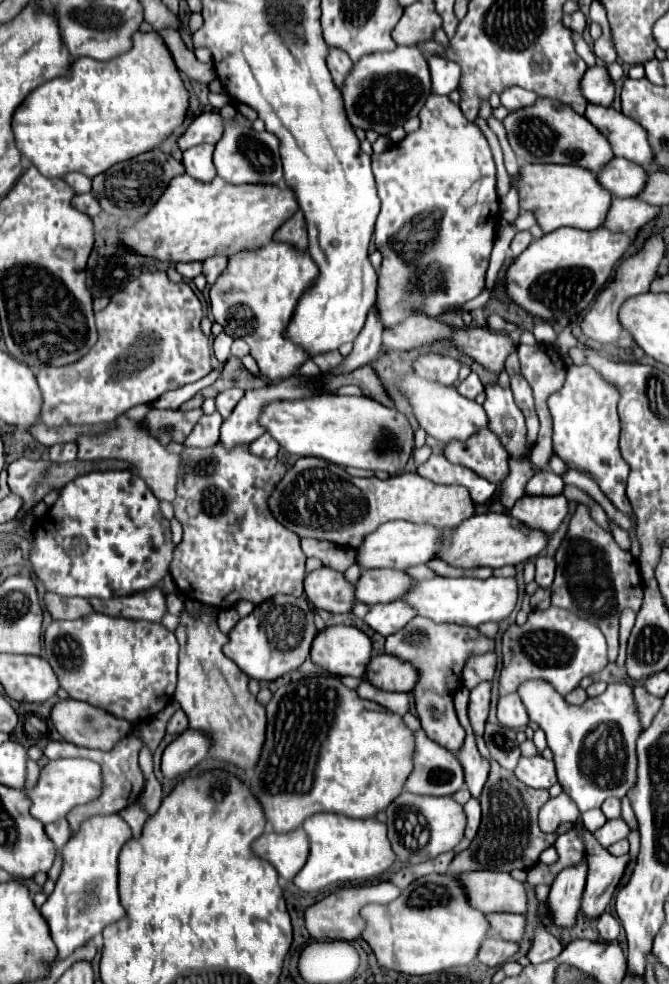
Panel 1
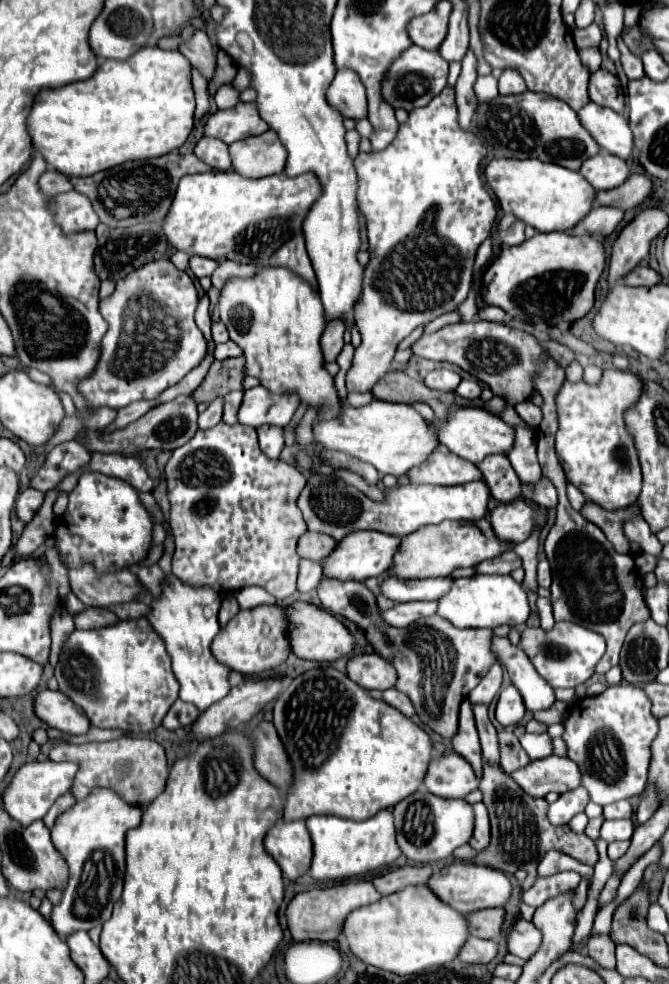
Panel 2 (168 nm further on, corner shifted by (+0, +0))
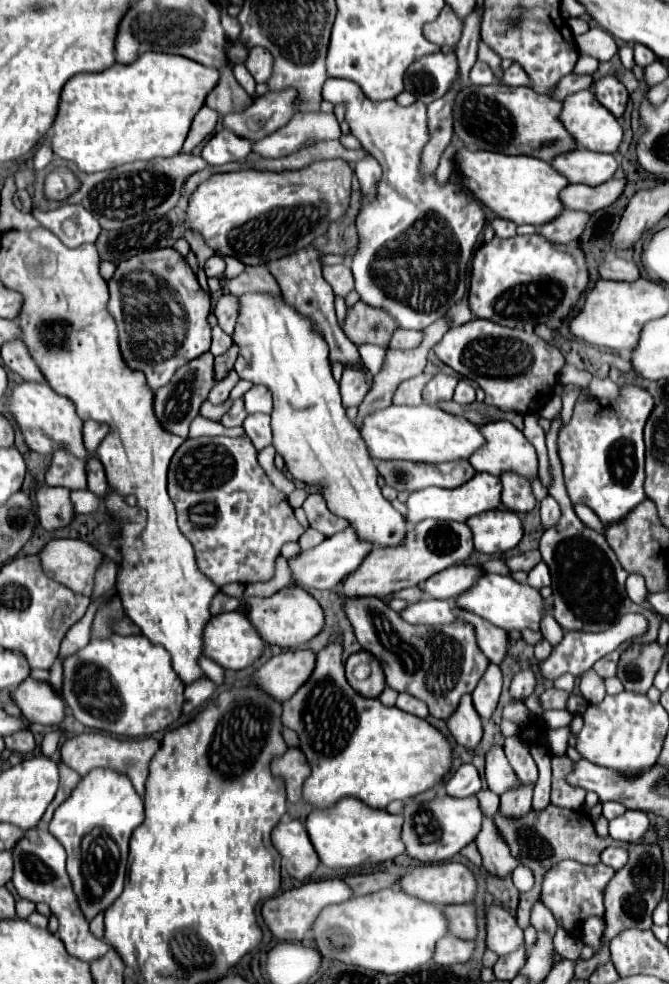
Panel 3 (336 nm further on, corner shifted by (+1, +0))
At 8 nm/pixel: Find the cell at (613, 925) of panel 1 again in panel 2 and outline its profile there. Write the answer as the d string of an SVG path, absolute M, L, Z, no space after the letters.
M596 934L588 940L588 954L592 954L592 958L596 962L600 962L600 966L604 968L614 968L616 960L614 960L614 940L610 934Z

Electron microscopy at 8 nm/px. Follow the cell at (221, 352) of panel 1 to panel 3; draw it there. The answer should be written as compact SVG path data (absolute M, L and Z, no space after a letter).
M223 294L219 298L219 302L215 304L215 316L219 320L219 326L227 334L233 334L233 328L237 324L237 316L239 316L239 296Z

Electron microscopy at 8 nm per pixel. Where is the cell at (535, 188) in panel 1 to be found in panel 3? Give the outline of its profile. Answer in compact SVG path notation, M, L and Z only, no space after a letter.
M457 148L453 164L461 176L461 184L499 218L511 220L515 224L543 226L557 218L559 212L563 212L559 190L563 190L563 186L567 186L569 182L559 172L551 170L551 166L543 160Z

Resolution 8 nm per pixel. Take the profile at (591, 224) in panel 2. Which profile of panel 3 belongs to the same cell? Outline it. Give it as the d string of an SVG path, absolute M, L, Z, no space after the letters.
M563 210L555 220L547 222L545 226L539 226L539 234L553 244L575 242L575 240L579 240L587 218L589 218L587 212Z

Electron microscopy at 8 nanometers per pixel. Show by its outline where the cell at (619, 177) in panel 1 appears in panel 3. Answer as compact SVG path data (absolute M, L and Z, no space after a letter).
M571 150L567 154L561 154L559 158L553 158L551 166L571 184L587 186L597 186L609 180L617 170L617 162L611 154L591 150Z

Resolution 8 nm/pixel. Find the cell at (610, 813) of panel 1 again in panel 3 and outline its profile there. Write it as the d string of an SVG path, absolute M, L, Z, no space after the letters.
M603 802L603 816L607 820L613 820L615 816L621 816L625 810L627 808L623 804L619 804L619 802Z

